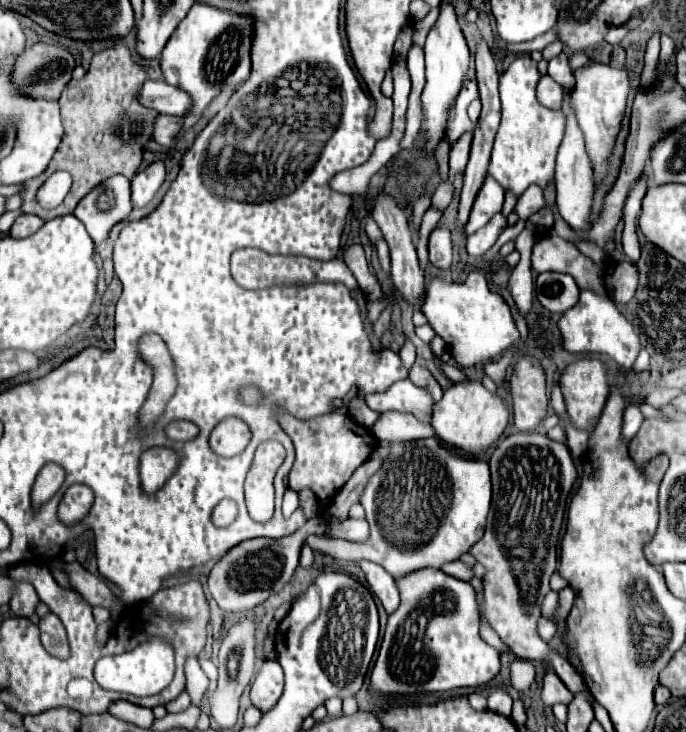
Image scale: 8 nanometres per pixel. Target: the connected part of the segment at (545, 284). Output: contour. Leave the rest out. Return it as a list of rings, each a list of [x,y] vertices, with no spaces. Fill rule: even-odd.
[[[543,272],[537,276],[535,284],[537,298],[543,308],[553,314],[563,314],[573,308],[579,300],[579,286],[569,274]]]

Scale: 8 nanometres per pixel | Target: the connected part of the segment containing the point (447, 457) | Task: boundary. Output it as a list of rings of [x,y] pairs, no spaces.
[[[435,436],[413,440],[413,442],[393,442],[389,444],[389,458],[385,464],[369,478],[361,494],[361,504],[367,512],[367,522],[371,536],[365,542],[351,542],[343,539],[309,536],[307,544],[313,550],[331,554],[337,560],[373,560],[383,566],[393,578],[401,578],[419,568],[441,568],[445,562],[457,560],[465,554],[485,532],[485,522],[491,506],[491,478],[489,464],[485,460],[473,460],[459,456],[445,448]]]

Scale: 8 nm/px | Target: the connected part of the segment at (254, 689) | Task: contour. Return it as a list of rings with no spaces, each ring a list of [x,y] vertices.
[[[265,660],[251,684],[251,702],[261,710],[267,712],[273,708],[283,692],[283,670],[277,660]]]

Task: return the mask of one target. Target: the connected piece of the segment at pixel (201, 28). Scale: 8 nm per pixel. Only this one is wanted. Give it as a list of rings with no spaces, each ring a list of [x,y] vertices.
[[[201,2],[193,4],[189,14],[181,20],[161,54],[161,70],[167,84],[183,88],[193,98],[193,110],[185,116],[181,134],[191,128],[207,104],[225,88],[241,84],[251,74],[251,42],[255,18],[251,14],[233,14],[229,10],[215,10]]]

